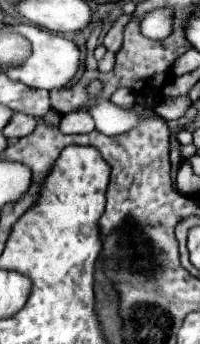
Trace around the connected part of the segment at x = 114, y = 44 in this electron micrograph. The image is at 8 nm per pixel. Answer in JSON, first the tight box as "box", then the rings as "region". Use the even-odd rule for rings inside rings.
{"box":[104,16,124,54],"region":[[[120,16],[118,20],[114,20],[112,26],[110,26],[110,30],[108,30],[108,34],[104,36],[106,50],[110,50],[114,54],[120,50],[120,46],[122,46],[122,32],[124,32],[124,16]]]}

